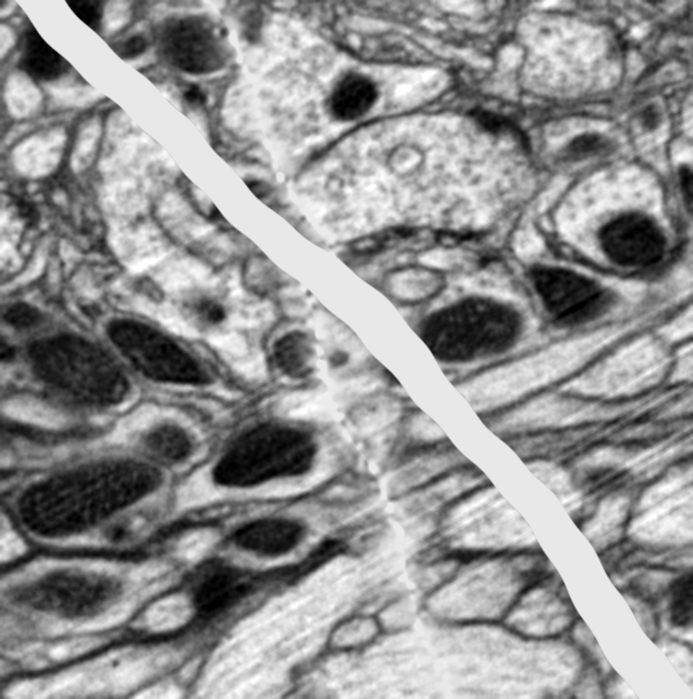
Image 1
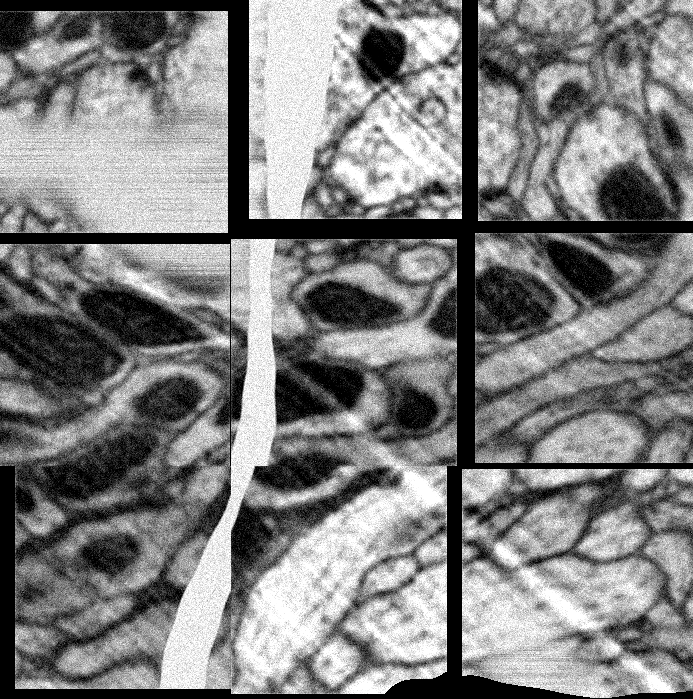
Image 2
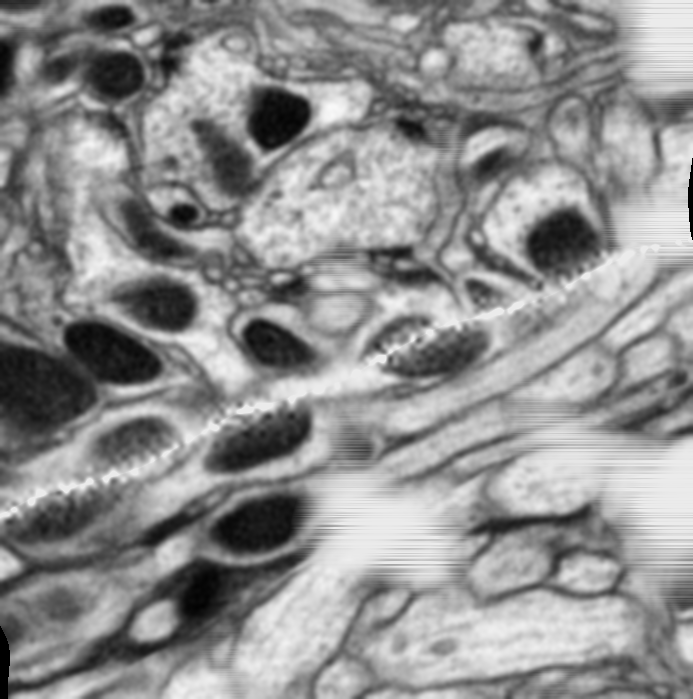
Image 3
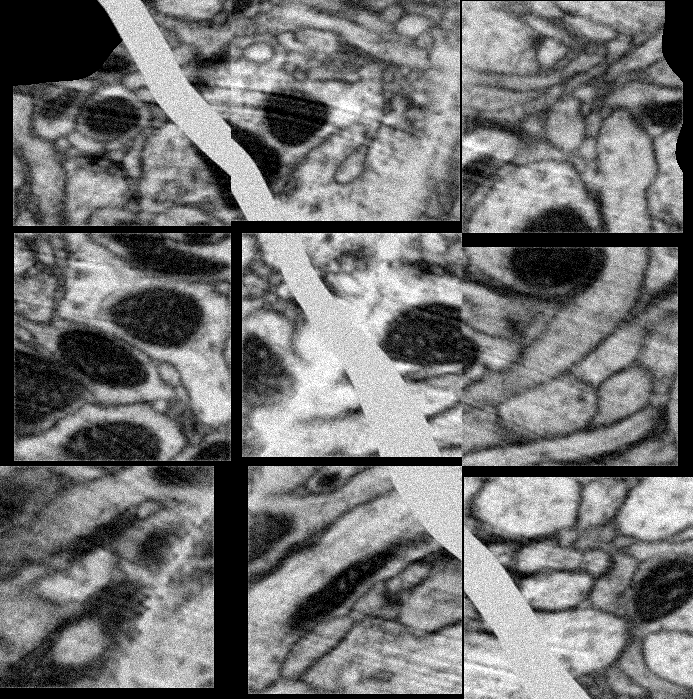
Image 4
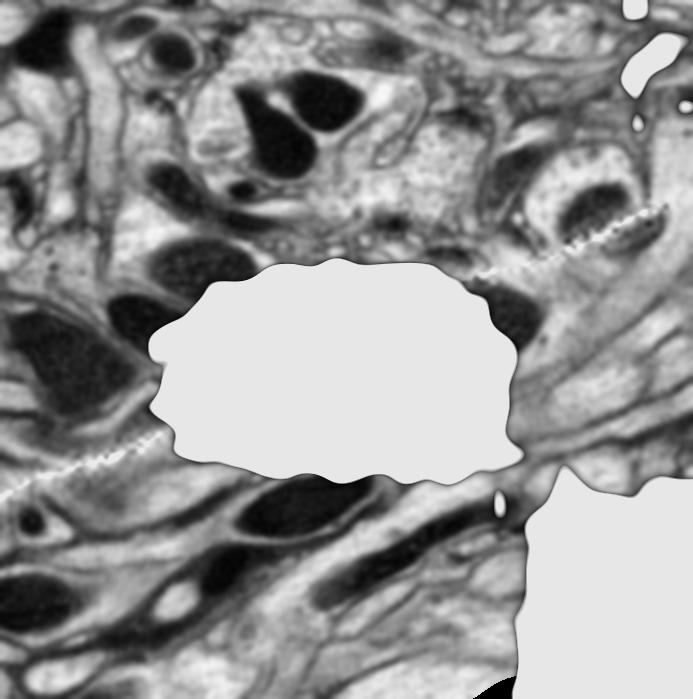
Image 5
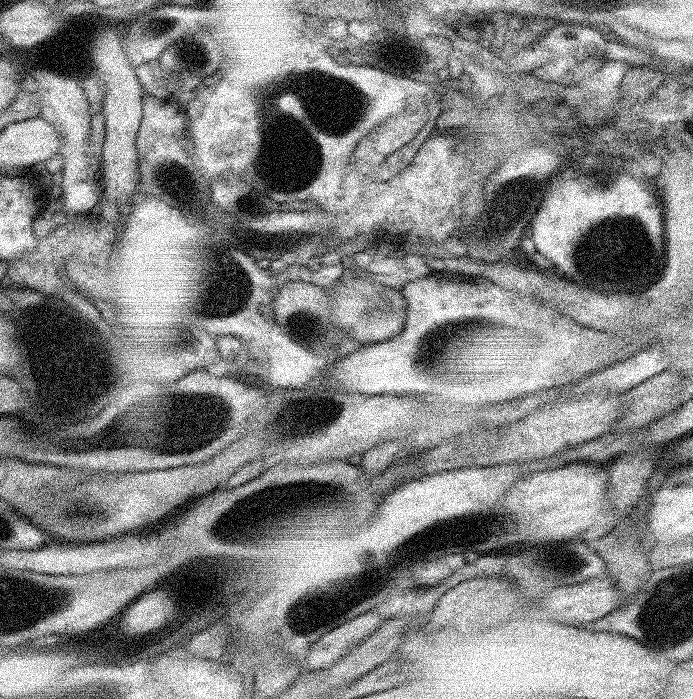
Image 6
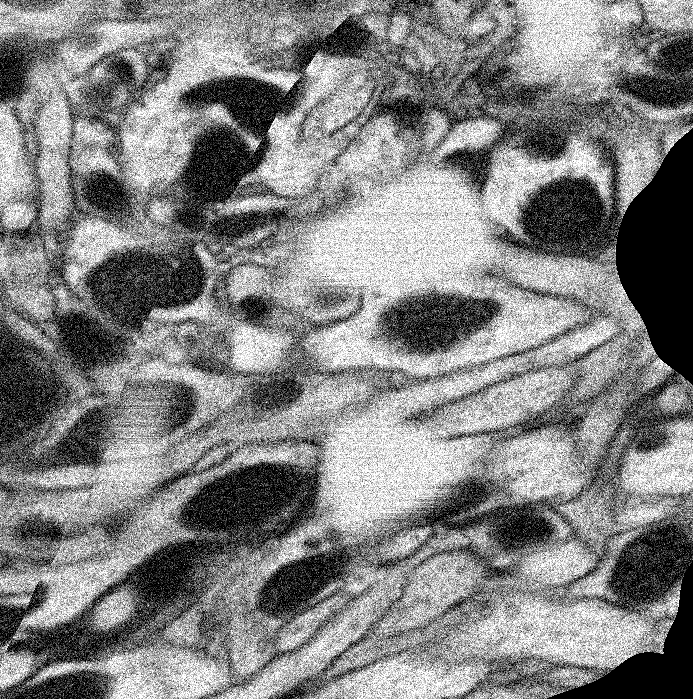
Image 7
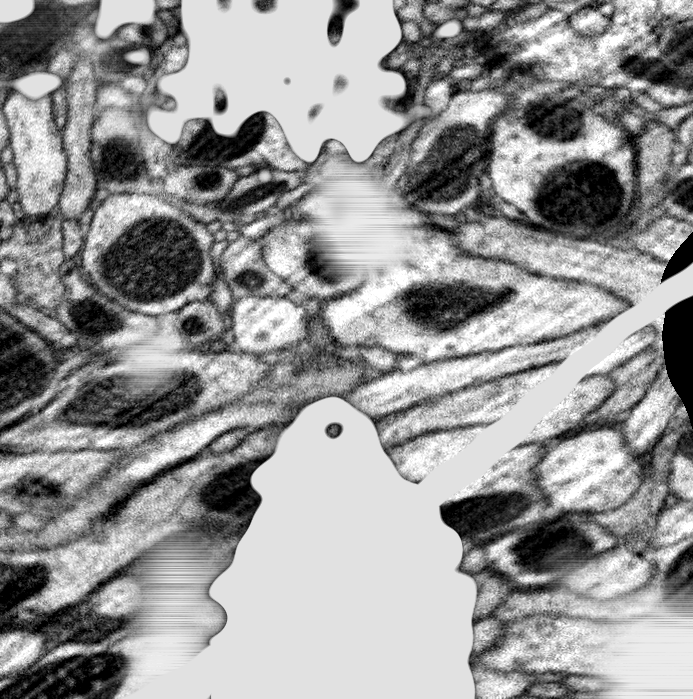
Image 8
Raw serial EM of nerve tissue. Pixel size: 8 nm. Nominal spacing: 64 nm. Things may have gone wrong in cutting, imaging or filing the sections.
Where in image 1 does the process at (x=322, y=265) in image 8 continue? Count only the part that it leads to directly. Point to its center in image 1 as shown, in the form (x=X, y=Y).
(x=414, y=284)

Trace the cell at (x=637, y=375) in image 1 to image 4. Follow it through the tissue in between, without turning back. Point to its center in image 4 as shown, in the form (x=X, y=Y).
(x=564, y=406)

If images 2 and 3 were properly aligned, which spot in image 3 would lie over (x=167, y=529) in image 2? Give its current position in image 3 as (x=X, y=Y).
(x=133, y=588)

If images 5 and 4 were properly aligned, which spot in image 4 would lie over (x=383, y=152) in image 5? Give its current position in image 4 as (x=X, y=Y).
(x=342, y=166)

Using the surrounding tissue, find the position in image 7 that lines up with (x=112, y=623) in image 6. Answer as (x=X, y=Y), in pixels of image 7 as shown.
(x=85, y=616)

